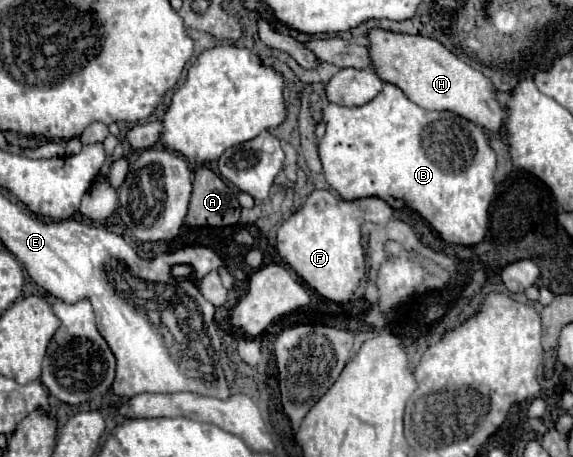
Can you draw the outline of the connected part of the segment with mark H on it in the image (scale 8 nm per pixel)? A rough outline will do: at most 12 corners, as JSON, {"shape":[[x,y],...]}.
{"shape":[[382,28],[368,34],[382,82],[424,110],[496,132],[492,82],[444,44]]}

